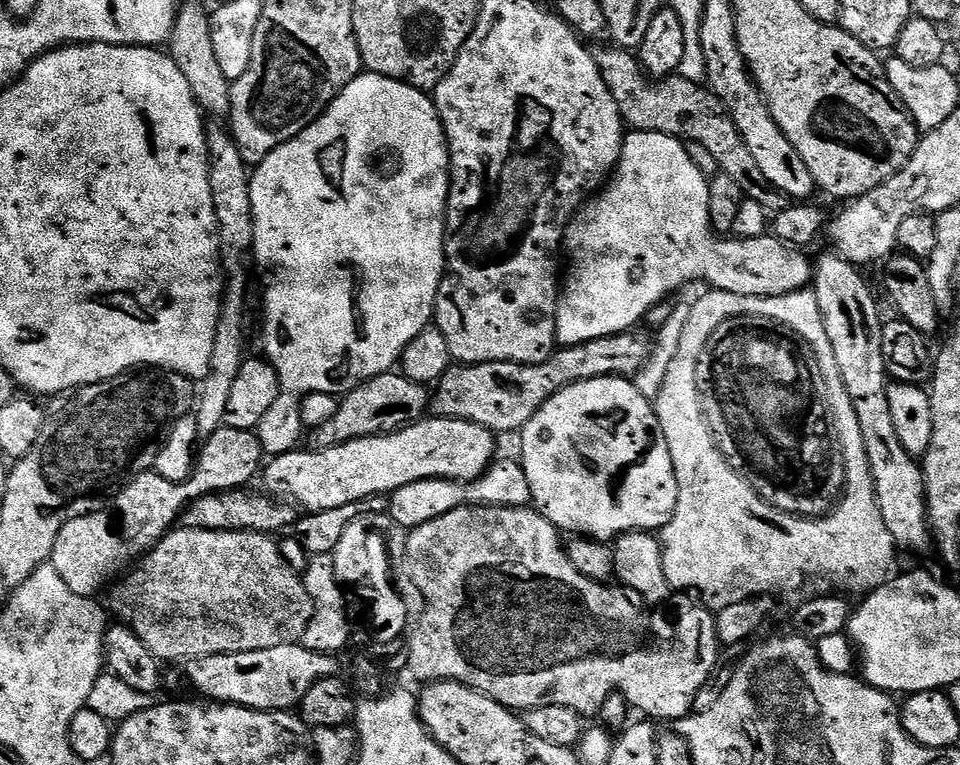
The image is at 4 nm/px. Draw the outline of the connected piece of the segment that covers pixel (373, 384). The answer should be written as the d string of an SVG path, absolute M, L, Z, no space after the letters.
M399 371L383 372L359 384L340 400L338 410L334 410L334 418L330 422L322 422L322 426L314 429L315 447L333 448L336 444L345 444L367 436L383 436L389 432L397 432L408 424L415 424L429 411L430 392L425 385L410 382Z

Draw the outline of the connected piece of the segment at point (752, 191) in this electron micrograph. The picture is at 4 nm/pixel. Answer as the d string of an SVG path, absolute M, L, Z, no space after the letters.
M608 46L595 49L596 65L610 94L614 94L620 117L629 129L675 136L681 142L698 142L706 146L706 150L710 150L714 158L718 158L720 172L734 178L734 182L742 186L747 199L758 202L772 214L788 207L788 197L783 196L768 181L766 174L762 174L758 162L754 162L754 154L750 154L742 134L738 134L734 122L728 117L724 103L712 93L711 88L690 82L678 74L660 79L653 78L641 68L639 59L629 49L619 46L604 47Z

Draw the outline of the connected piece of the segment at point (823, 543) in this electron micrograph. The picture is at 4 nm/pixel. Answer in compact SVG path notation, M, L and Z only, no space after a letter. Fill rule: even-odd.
M715 290L704 291L708 292L691 301L693 309L682 333L682 342L671 359L661 392L654 399L656 417L670 446L670 458L674 462L678 478L676 513L658 536L664 553L664 571L673 589L689 588L692 592L701 592L705 600L703 603L709 609L719 610L734 606L734 602L772 594L787 576L825 576L852 592L860 592L859 594L867 594L885 584L893 575L892 567L896 564L898 545L892 539L890 530L886 530L882 510L878 508L878 498L874 494L874 478L870 474L870 458L866 454L862 438L862 426L858 426L858 414L854 414L854 404L850 402L850 394L842 382L842 370L838 370L838 358L834 358L834 346L830 346L830 334L826 332L826 322L822 318L815 291L801 290L785 296L739 296ZM741 315L761 316L786 325L789 333L797 332L812 351L810 356L815 363L826 400L828 396L826 408L830 413L830 428L844 458L844 490L835 509L827 516L793 516L791 512L780 512L774 505L768 504L757 492L749 488L745 480L732 469L730 462L726 462L726 458L716 446L712 431L708 428L704 408L700 404L700 391L696 385L696 367L714 330L718 330L722 322Z

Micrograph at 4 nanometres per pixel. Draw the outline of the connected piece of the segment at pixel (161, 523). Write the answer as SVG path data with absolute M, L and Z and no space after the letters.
M227 426L219 428L213 436L207 437L203 441L192 474L183 484L166 482L166 478L159 476L155 470L142 472L139 476L129 480L115 493L116 509L112 513L88 512L85 516L76 516L73 520L66 521L65 524L63 521L59 525L60 533L54 542L50 562L54 566L54 570L58 570L62 582L66 582L66 586L70 586L70 590L74 590L74 594L95 597L96 592L102 591L104 587L106 587L105 589L109 587L108 580L113 579L112 581L115 581L129 565L147 556L156 543L162 537L168 535L170 529L181 517L184 509L192 501L208 496L212 492L235 492L247 489L251 485L248 483L255 476L257 479L261 475L262 465L265 460L266 457L260 445L260 440L256 437L253 429L229 428Z

